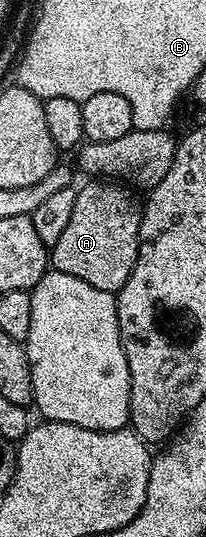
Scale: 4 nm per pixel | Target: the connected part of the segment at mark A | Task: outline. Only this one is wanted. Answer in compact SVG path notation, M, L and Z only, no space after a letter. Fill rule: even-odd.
M88 181L76 192L74 210L62 237L50 248L50 263L53 268L62 273L70 273L70 277L78 277L78 281L86 281L86 285L94 285L94 289L117 292L130 277L136 264L140 248L140 213L141 200L131 195L133 192L127 186L116 181Z

